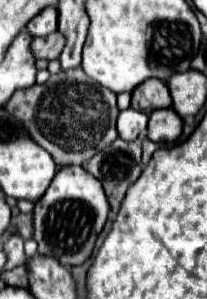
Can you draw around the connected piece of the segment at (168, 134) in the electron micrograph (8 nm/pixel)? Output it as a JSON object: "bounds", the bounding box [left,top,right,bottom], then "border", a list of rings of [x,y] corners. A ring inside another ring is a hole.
{"bounds":[148,107,182,143],"border":[[[172,107],[156,109],[148,121],[148,137],[154,143],[174,143],[182,135],[182,119]]]}

